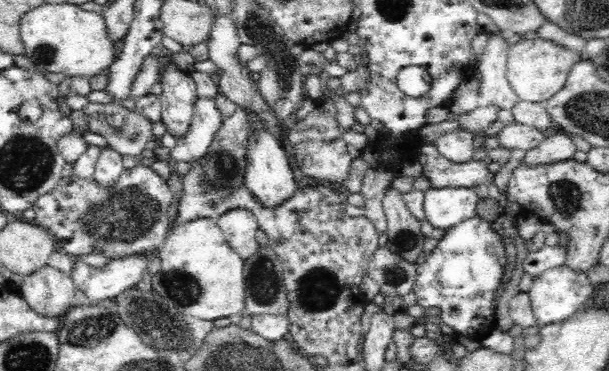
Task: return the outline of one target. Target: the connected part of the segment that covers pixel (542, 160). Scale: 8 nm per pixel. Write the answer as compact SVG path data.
M563 131L547 134L537 147L527 150L522 158L522 163L527 165L549 165L557 161L565 161L573 158L576 151L571 135Z

